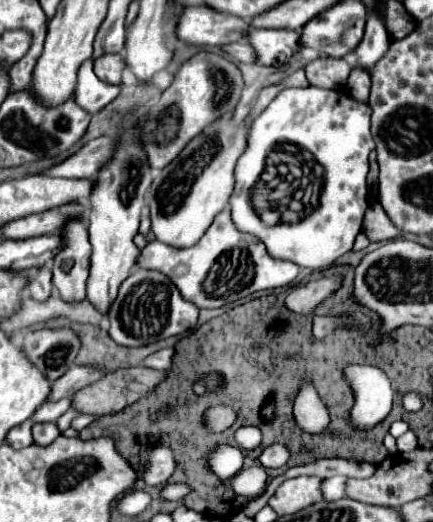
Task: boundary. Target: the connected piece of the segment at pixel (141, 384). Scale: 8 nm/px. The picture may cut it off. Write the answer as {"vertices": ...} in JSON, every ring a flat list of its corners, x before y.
{"vertices":[[130,367,130,369,116,369,106,373,100,381,76,391,72,395,72,407,80,413,86,415,94,415,94,417,102,417,102,415,112,415,122,411,124,407,132,405,134,401,146,397,162,379,166,377,166,371,156,371,156,369,148,369,148,367]]}

